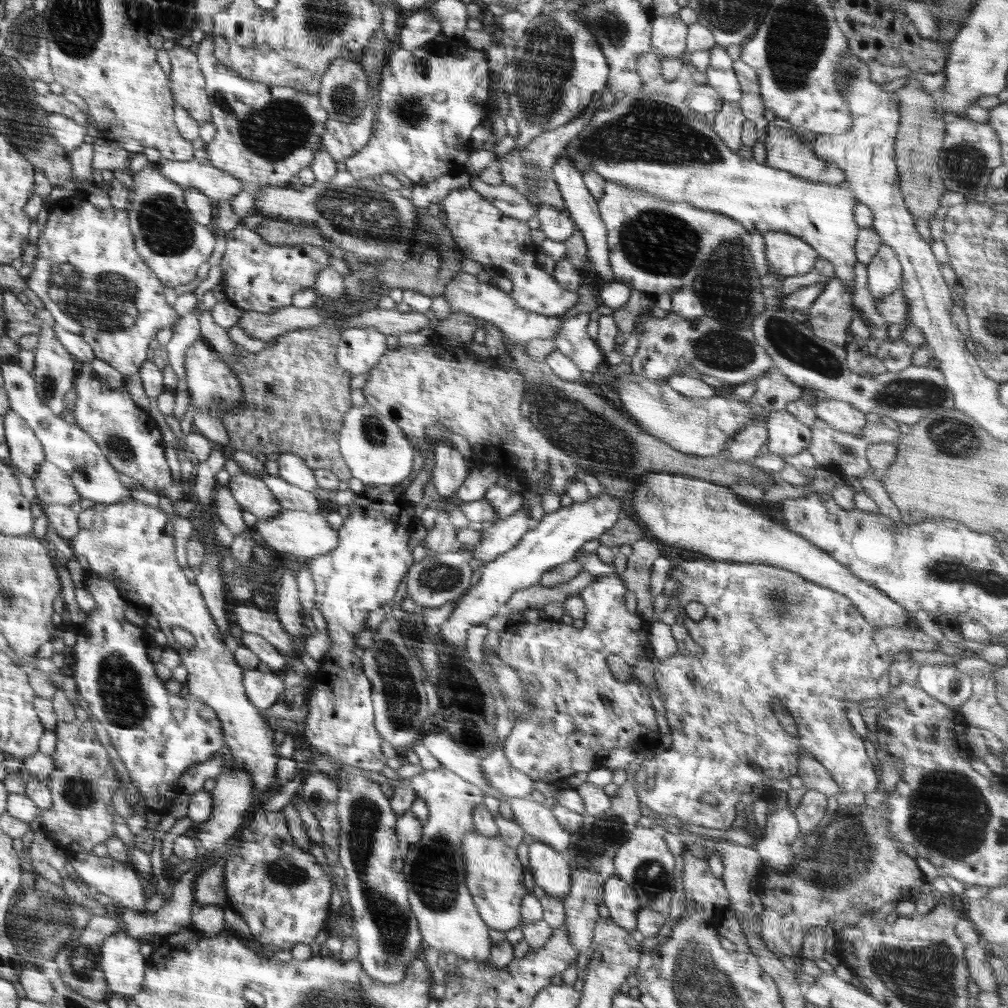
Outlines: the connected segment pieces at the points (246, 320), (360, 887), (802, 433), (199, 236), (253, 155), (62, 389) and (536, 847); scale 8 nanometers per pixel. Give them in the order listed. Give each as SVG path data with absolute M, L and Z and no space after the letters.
M288 306L271 314L245 312L237 324L250 338L272 342L286 332L307 329L326 322L322 312L317 312L315 306L309 308Z
M338 770L335 773L337 785L336 814L340 822L339 865L344 867L346 886L348 890L348 904L350 904L353 929L356 930L356 944L362 970L372 978L384 984L398 984L406 976L406 968L413 959L420 957L423 942L419 932L419 925L408 898L408 886L404 880L403 857L404 847L396 836L396 821L398 816L392 810L389 799L384 796L381 786L362 776Z
M786 410L771 413L766 419L768 451L784 457L797 455L808 449L811 427Z
M151 164L134 173L127 210L131 231L136 239L137 254L166 287L174 288L196 278L199 266L208 261L214 251L216 238L207 226L196 223L189 214L183 189L162 177L159 164Z
M210 33L198 43L197 53L197 61L204 75L204 88L207 90L210 103L210 114L216 127L214 138L207 144L207 158L212 166L219 168L223 173L230 174L240 182L240 193L229 201L234 214L240 217L253 216L258 214L255 208L257 191L263 187L266 189L286 187L290 185L291 178L299 175L300 170L311 166L320 148L322 135L326 132L328 113L320 104L317 94L300 92L288 86L270 86L240 78L228 66L216 60L214 47L213 33Z
M42 326L38 336L38 347L35 351L35 367L31 370L36 380L36 388L42 404L46 404L52 412L63 418L69 419L69 411L64 405L64 394L73 387L74 378L76 377L76 358L64 348L64 345L56 339L56 333L51 326Z
M540 841L529 845L530 871L540 894L563 898L570 890L570 865L562 853Z

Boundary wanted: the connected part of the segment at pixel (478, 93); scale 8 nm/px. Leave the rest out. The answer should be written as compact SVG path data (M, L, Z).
M456 39L456 41L450 45L448 52L446 54L434 55L429 54L421 62L417 62L417 58L413 56L412 52L409 50L404 50L396 48L387 54L387 59L384 66L382 67L381 80L378 86L378 97L380 97L380 108L376 112L376 120L373 122L372 132L368 144L359 150L354 156L346 158L346 161L341 165L354 179L374 179L376 176L382 176L384 173L391 174L392 171L401 171L404 176L408 177L415 185L426 185L430 182L434 182L436 178L440 176L449 175L459 176L467 172L466 164L469 160L470 153L472 151L470 143L470 134L476 126L484 124L486 120L491 116L490 107L490 97L489 93L489 83L490 74L492 74L490 68L488 68L488 60L486 59L485 51L476 50L467 45L467 43L461 39Z

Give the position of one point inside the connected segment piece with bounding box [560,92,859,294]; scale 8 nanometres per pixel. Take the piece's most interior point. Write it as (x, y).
(654, 144)

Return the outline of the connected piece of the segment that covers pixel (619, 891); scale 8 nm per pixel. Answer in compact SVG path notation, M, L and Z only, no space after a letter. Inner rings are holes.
M614 874L608 877L603 890L603 902L608 907L611 919L629 933L636 930L637 914L641 907L632 886Z

